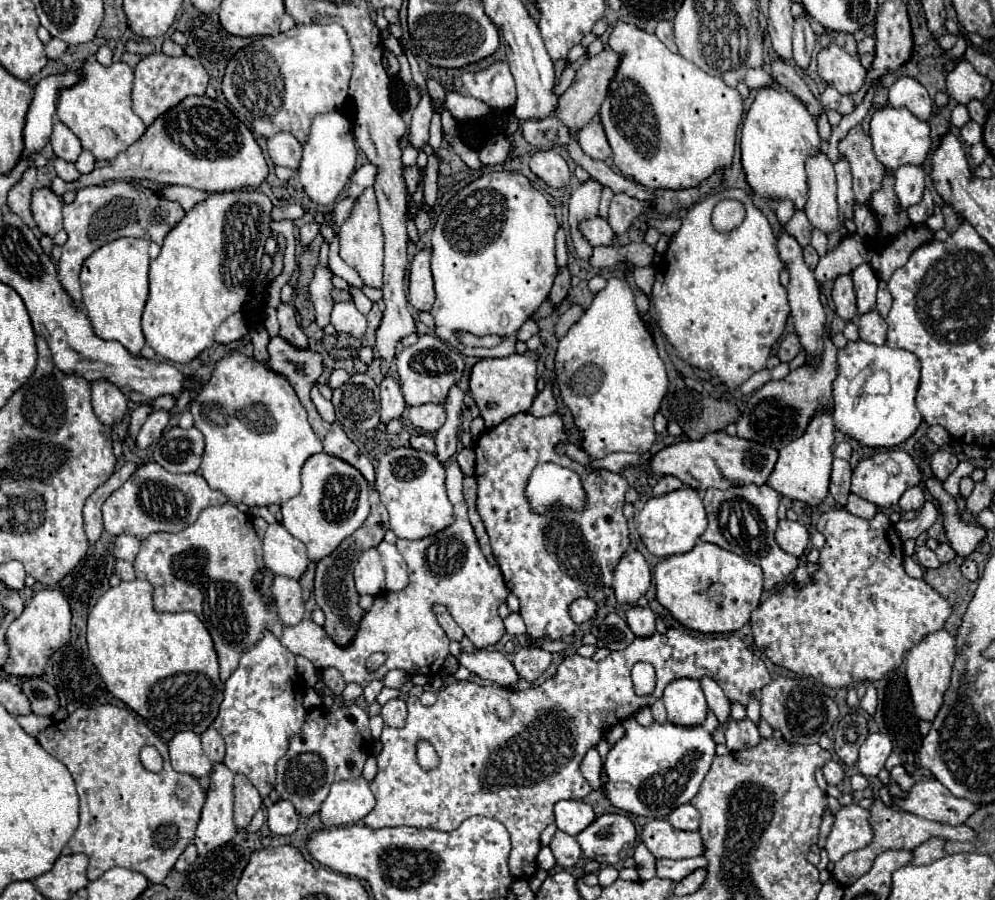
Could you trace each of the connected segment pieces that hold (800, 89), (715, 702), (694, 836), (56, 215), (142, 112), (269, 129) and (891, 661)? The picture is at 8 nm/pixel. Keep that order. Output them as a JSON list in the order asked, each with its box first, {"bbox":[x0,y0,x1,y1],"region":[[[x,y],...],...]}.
[{"bbox":[771,59,823,115],"region":[[[773,59],[771,61],[771,75],[789,93],[793,93],[797,99],[801,99],[803,103],[807,103],[807,109],[809,109],[811,115],[819,115],[823,111],[823,105],[811,95],[811,91],[807,87],[807,83],[803,81],[803,77],[789,63],[785,63],[781,59]]]},{"bbox":[701,677,731,725],"region":[[[709,677],[701,679],[701,687],[705,691],[709,711],[713,711],[715,717],[719,719],[719,723],[725,725],[731,719],[731,701],[725,697],[721,687],[713,679],[709,679]]]},{"bbox":[641,819,703,859],"region":[[[653,819],[645,823],[641,839],[657,859],[687,859],[703,855],[701,835],[697,831],[679,831],[671,827],[667,819]]]},{"bbox":[31,187,63,237],"region":[[[41,187],[31,197],[33,217],[35,217],[37,225],[39,225],[39,229],[49,237],[53,237],[61,229],[61,221],[63,221],[61,207],[63,207],[63,203],[51,191],[51,187]]]},{"bbox":[133,53,209,125],"region":[[[151,53],[143,57],[135,67],[135,81],[133,81],[133,111],[141,117],[145,125],[151,125],[159,115],[167,109],[175,107],[189,95],[205,95],[209,83],[209,75],[197,59],[189,55],[169,57],[165,53]]]},{"bbox":[223,23,351,143],"region":[[[337,23],[329,25],[297,25],[287,33],[279,33],[277,37],[255,37],[245,51],[237,51],[237,55],[229,61],[223,75],[223,95],[239,111],[245,119],[249,119],[253,131],[263,137],[271,137],[281,131],[293,133],[301,143],[305,143],[311,121],[317,113],[337,111],[347,99],[347,87],[351,79],[351,43],[345,29]]]},{"bbox":[751,509,951,687],"region":[[[833,509],[819,517],[817,531],[825,535],[827,545],[821,551],[811,581],[799,587],[795,577],[791,577],[791,581],[779,585],[751,613],[755,645],[775,665],[803,677],[813,677],[827,687],[851,687],[867,679],[879,681],[903,663],[905,651],[943,627],[951,613],[951,605],[923,579],[911,579],[905,573],[903,541],[883,511],[879,511],[873,519],[861,519],[849,515],[845,509]]]}]

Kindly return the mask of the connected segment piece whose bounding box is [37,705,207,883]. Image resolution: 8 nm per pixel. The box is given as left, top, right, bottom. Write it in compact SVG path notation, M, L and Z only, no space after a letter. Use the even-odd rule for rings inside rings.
M97 705L97 707L79 707L65 721L53 723L37 735L39 745L61 761L75 785L79 795L79 827L75 829L69 843L63 847L63 853L85 853L89 857L87 879L93 881L101 877L111 867L125 867L137 873L143 873L151 883L161 883L173 869L179 855L187 845L193 843L195 827L201 817L207 793L201 787L199 779L187 773L177 773L169 765L169 753L163 739L159 739L145 723L141 723L129 709L119 709L115 705ZM145 745L157 747L163 757L163 771L151 773L141 761L139 753Z

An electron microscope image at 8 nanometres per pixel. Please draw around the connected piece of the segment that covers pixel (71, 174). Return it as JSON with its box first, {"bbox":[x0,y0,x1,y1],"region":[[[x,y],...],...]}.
{"bbox":[53,159,81,183],"region":[[[55,159],[53,165],[55,165],[57,175],[59,175],[63,181],[67,181],[67,183],[75,183],[75,181],[79,181],[81,173],[75,169],[73,163],[67,163],[67,161],[63,161],[63,159]]]}

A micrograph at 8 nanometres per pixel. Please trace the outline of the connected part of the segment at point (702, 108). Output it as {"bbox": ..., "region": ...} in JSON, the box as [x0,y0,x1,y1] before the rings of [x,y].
{"bbox":[601,21,743,189],"region":[[[623,21],[613,29],[607,45],[625,49],[617,75],[609,85],[607,99],[601,105],[601,125],[605,127],[613,149],[615,167],[629,179],[649,189],[691,189],[709,179],[717,169],[733,163],[737,127],[743,115],[741,95],[723,83],[721,77],[707,75],[695,63],[671,53],[655,35],[627,25]]]}

